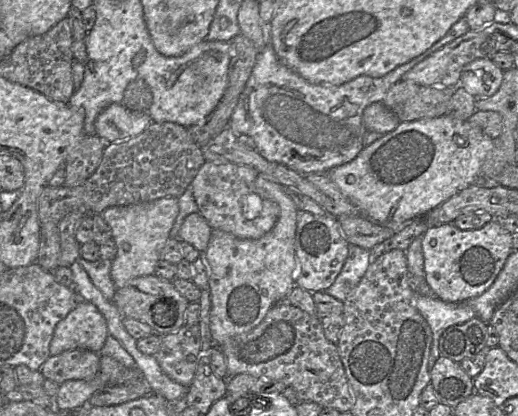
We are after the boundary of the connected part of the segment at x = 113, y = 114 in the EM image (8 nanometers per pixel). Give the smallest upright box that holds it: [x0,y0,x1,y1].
[95,103,154,143]

